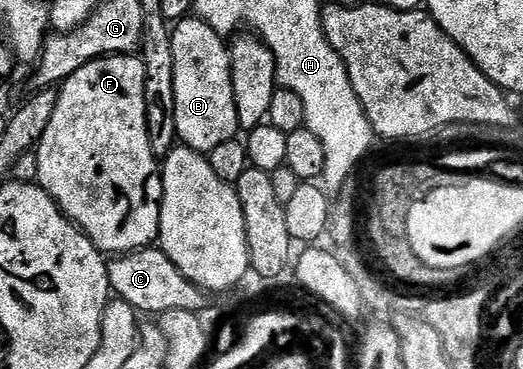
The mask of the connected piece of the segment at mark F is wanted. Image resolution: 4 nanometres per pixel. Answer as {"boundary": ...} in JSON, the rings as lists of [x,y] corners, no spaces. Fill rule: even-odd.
{"boundary":[[[111,54],[108,58],[97,58],[94,62],[84,64],[68,80],[61,83],[57,91],[56,108],[52,112],[52,120],[48,120],[48,128],[44,136],[36,143],[38,160],[38,182],[45,190],[56,192],[56,201],[62,207],[67,218],[78,227],[82,233],[93,240],[99,250],[110,256],[128,254],[133,250],[143,250],[158,238],[158,229],[162,223],[162,184],[163,175],[158,175],[159,159],[155,158],[148,142],[148,124],[145,116],[145,65],[141,57],[134,54]],[[86,194],[98,194],[99,202],[93,202]]]}

